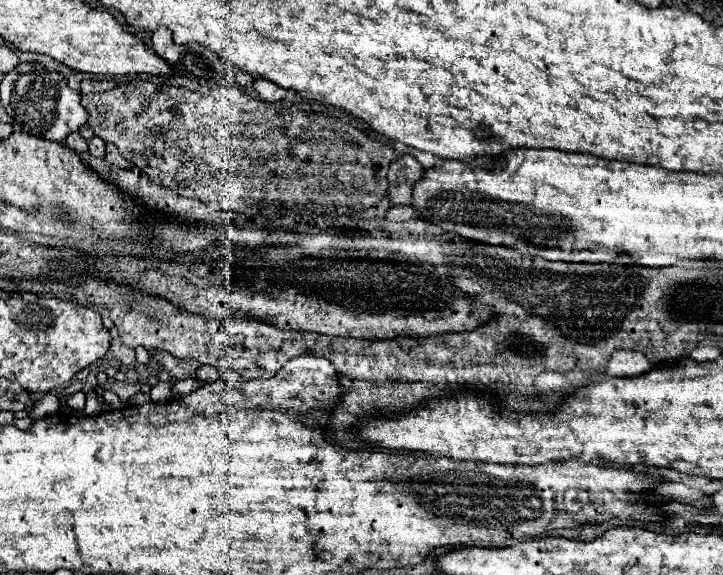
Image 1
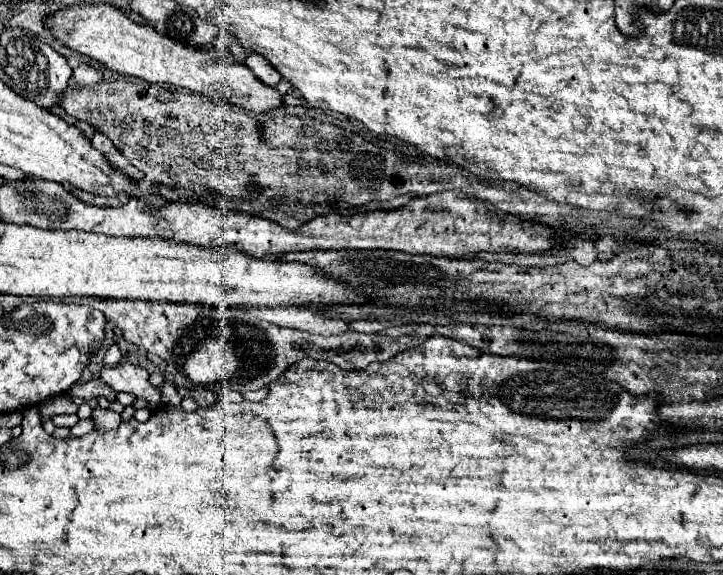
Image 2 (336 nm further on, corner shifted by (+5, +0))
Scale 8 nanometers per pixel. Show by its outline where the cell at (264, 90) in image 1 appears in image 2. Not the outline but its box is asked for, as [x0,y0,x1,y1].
[245,54,281,86]

